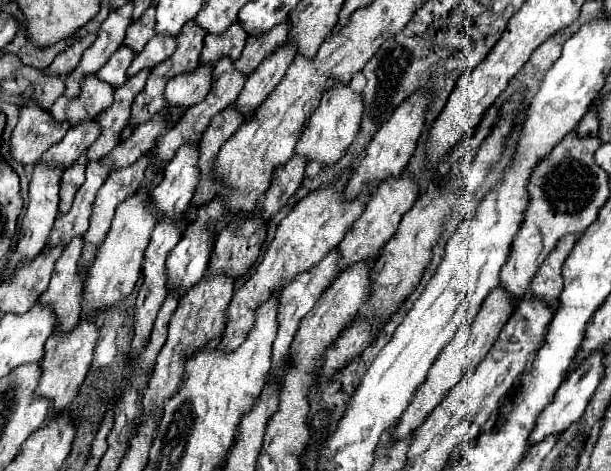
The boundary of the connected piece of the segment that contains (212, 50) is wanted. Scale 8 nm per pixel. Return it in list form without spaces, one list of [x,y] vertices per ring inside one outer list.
[[[234,22],[230,26],[230,30],[226,30],[226,34],[206,36],[202,56],[200,56],[200,66],[212,66],[212,62],[216,64],[224,56],[228,56],[230,60],[236,60],[244,48],[244,44],[246,44],[246,38],[240,30],[240,24]]]

